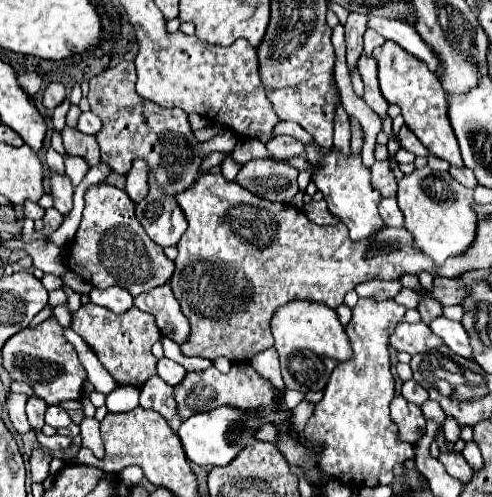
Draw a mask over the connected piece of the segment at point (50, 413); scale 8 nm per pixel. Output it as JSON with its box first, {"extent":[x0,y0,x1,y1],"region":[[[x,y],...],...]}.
{"extent":[46,406,70,428],"region":[[[48,406],[46,424],[50,424],[52,428],[66,428],[70,424],[70,416],[62,406]]]}

